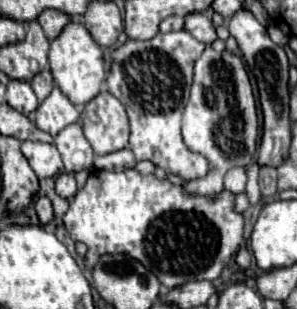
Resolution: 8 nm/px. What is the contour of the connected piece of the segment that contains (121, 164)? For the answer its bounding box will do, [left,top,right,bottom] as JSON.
[94,148,136,172]

